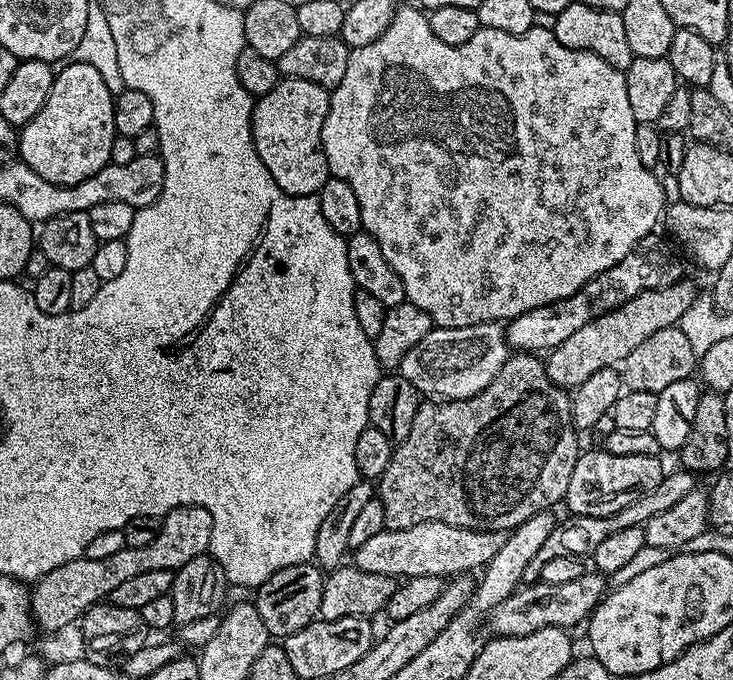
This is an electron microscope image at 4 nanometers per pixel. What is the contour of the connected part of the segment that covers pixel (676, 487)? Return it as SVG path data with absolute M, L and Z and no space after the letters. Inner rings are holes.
M687 470L675 471L669 471L662 478L662 482L658 482L658 486L654 486L654 490L646 490L646 494L642 494L642 498L630 502L630 506L622 506L622 510L618 510L618 514L610 514L609 516L569 515L568 520L561 519L556 528L550 530L550 538L546 538L546 542L542 542L538 554L534 554L534 558L530 558L524 571L523 583L537 583L542 574L542 566L546 566L546 562L552 561L553 558L562 558L563 556L591 557L592 552L598 550L598 545L604 539L610 538L610 534L615 534L617 530L626 530L626 526L647 525L650 518L662 514L662 510L670 510L670 506L675 506L682 498L686 498L686 494L697 491L697 473Z

